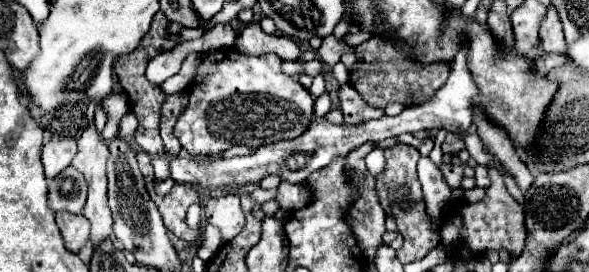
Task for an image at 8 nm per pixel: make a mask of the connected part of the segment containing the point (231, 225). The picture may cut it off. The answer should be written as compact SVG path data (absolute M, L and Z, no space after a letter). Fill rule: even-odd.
M227 194L227 196L211 198L205 204L205 218L211 226L219 228L223 242L233 240L245 224L245 218L239 206L239 196Z

